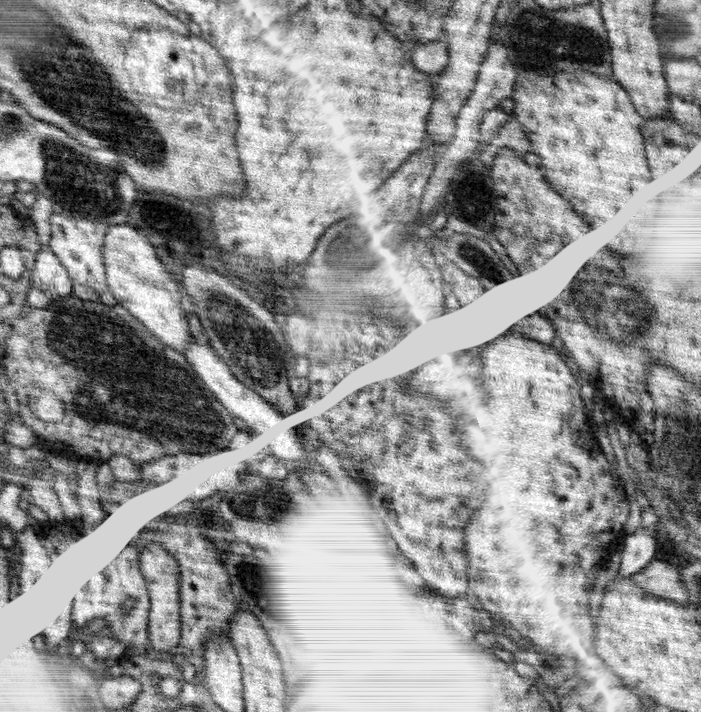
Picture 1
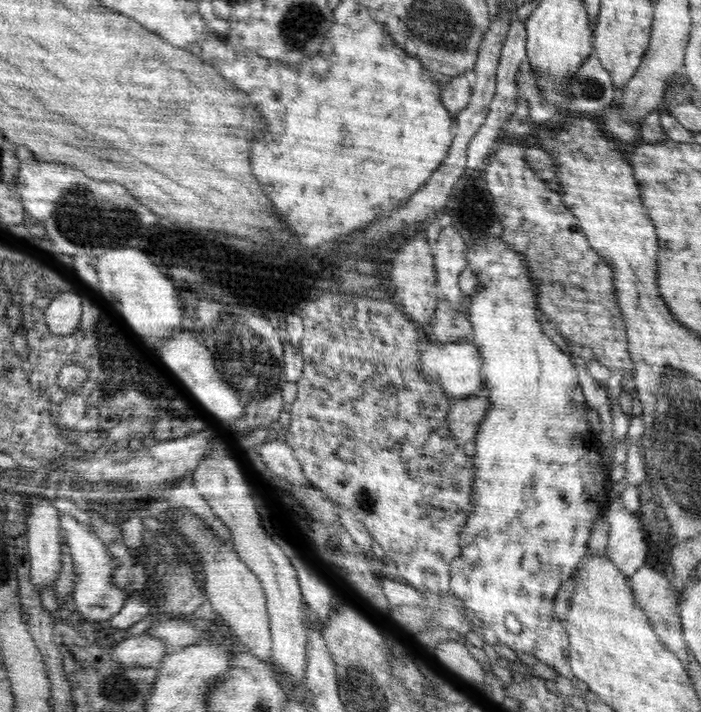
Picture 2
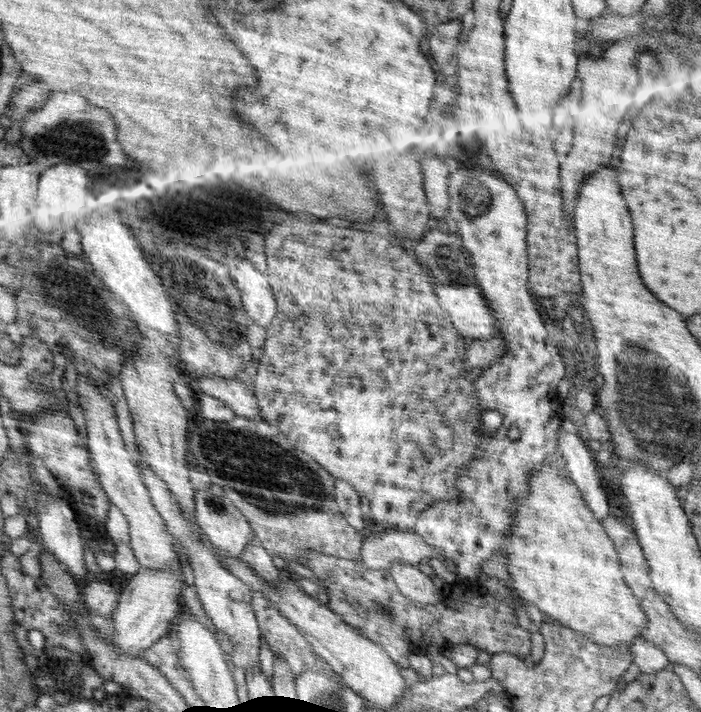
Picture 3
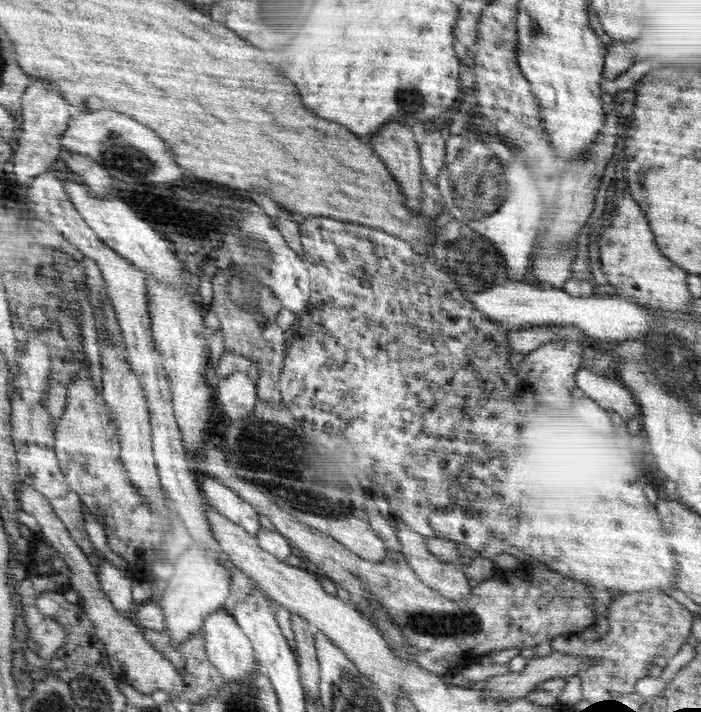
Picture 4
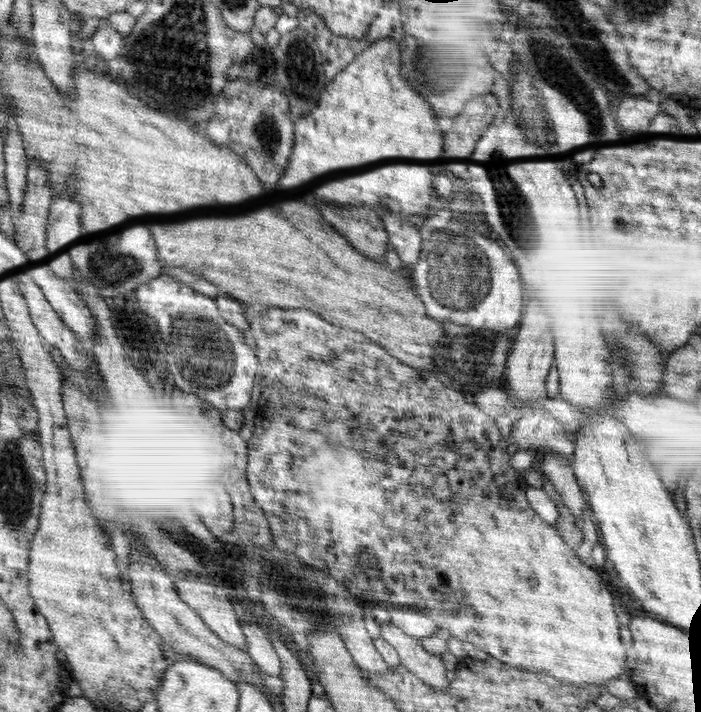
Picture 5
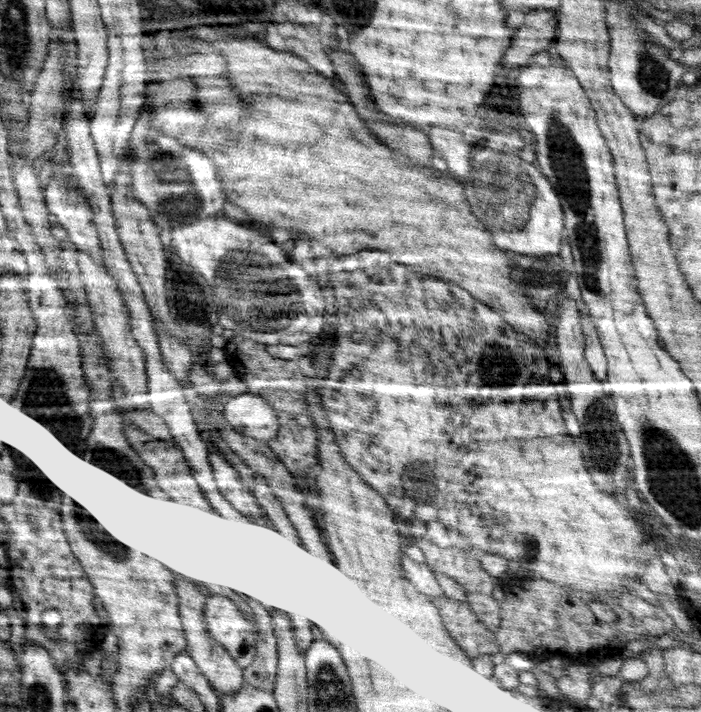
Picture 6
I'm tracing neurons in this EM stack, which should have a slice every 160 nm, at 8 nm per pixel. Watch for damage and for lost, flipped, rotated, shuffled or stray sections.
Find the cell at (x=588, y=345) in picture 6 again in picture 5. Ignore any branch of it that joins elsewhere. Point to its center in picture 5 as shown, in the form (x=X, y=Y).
(x=539, y=431)

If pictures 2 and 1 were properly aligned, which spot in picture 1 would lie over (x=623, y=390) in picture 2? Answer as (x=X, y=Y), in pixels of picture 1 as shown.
(x=628, y=409)

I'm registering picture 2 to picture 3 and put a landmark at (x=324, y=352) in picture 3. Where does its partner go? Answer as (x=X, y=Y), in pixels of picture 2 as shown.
(x=343, y=405)

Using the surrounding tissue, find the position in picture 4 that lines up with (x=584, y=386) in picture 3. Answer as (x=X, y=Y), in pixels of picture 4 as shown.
(x=607, y=361)

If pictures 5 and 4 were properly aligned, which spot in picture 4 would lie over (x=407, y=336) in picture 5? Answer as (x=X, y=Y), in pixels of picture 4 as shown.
(x=430, y=238)

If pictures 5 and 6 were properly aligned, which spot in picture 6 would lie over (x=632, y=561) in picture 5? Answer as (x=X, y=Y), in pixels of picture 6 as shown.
(x=664, y=491)

